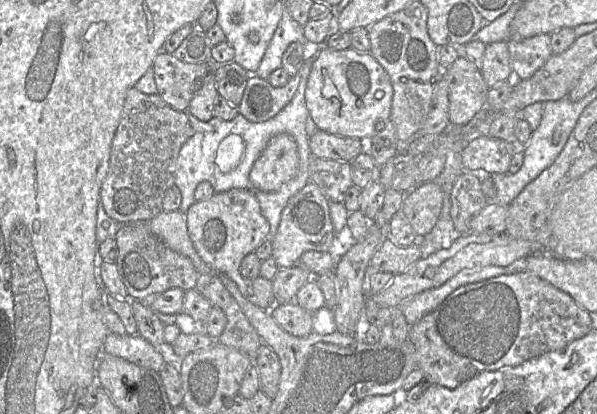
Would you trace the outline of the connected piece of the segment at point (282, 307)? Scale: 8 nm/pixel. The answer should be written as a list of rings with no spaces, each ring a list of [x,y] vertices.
[[[295,301],[275,304],[269,313],[276,323],[291,335],[304,337],[313,331],[313,313],[302,308]]]

